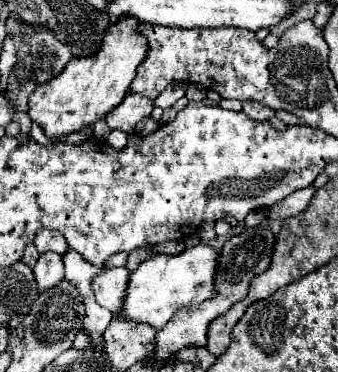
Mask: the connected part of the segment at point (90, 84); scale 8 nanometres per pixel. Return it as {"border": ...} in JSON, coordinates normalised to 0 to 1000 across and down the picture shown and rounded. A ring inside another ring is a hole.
{"border":[[[355,51],[320,73],[308,116],[278,153],[207,159],[195,185],[101,239],[83,272],[83,309],[124,341],[142,374],[172,374],[201,358],[231,358],[260,336],[308,320],[379,250],[402,185],[432,153],[432,105],[408,89],[408,56]]]}

